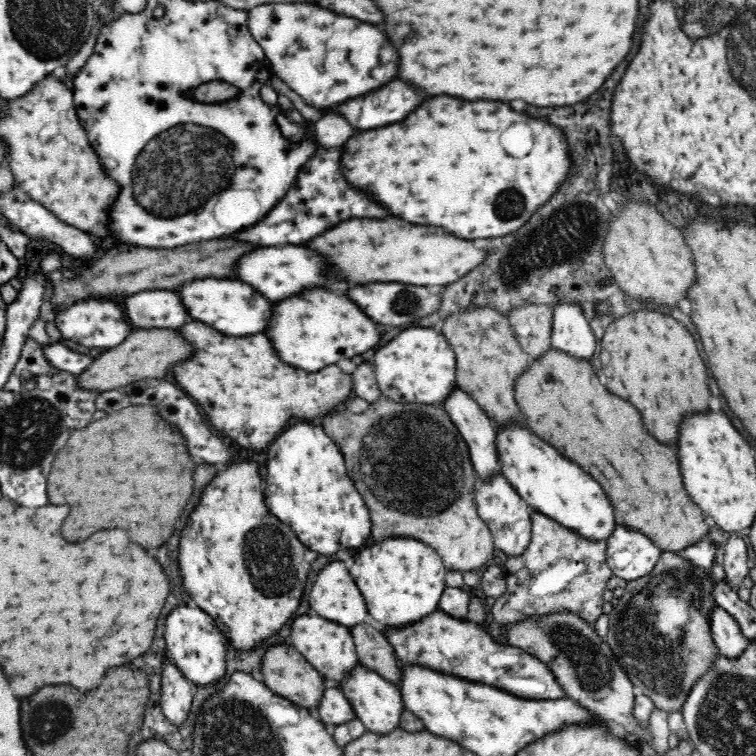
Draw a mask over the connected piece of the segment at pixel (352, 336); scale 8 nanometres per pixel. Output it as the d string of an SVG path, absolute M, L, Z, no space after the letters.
M316 288L304 292L304 296L276 304L272 340L284 362L306 372L318 372L324 366L338 364L344 358L354 358L376 348L380 344L380 330L376 322L346 296L336 296L324 288Z

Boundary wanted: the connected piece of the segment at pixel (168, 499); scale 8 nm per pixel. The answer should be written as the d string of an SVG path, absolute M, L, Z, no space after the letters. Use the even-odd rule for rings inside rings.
M132 406L96 420L70 436L52 462L48 496L52 504L72 506L62 526L66 540L80 542L102 528L124 528L142 548L158 548L168 542L188 506L194 490L194 470L196 462L192 462L186 450L182 432L158 414L152 414L150 406ZM176 498L182 502L180 510L176 510Z

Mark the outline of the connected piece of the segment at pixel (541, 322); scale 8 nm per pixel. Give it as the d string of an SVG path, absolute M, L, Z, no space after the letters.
M524 304L508 314L508 320L520 346L532 356L532 360L540 360L548 350L552 350L552 307Z

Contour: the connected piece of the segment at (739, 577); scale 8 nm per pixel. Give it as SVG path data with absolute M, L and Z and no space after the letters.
M732 533L724 548L726 553L721 564L725 574L724 583L730 587L730 591L738 593L751 569L748 568L747 547L736 533Z

